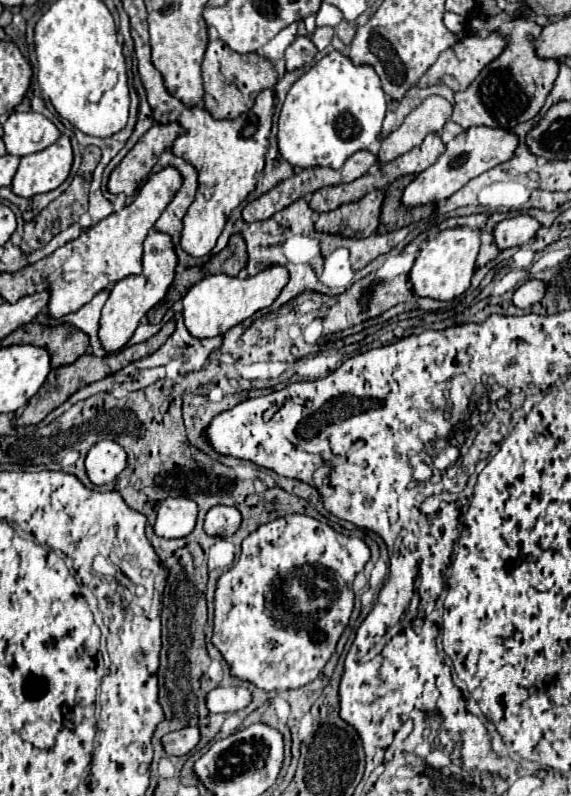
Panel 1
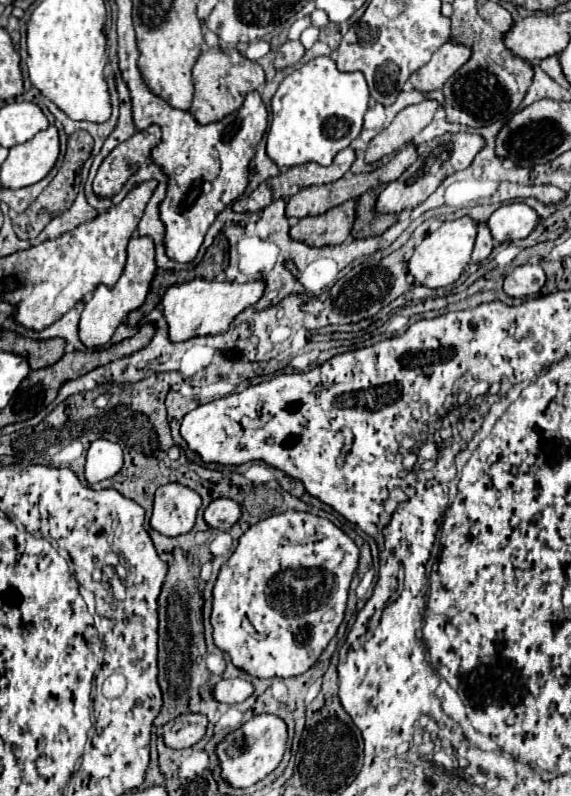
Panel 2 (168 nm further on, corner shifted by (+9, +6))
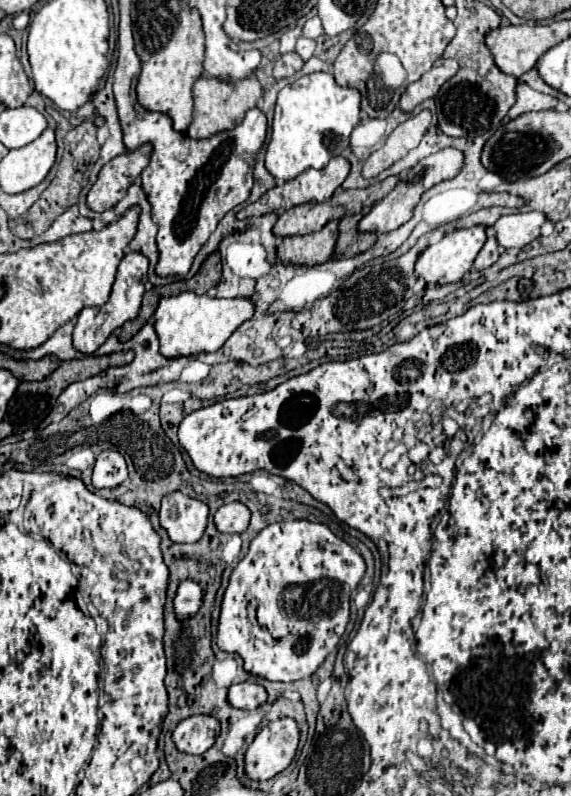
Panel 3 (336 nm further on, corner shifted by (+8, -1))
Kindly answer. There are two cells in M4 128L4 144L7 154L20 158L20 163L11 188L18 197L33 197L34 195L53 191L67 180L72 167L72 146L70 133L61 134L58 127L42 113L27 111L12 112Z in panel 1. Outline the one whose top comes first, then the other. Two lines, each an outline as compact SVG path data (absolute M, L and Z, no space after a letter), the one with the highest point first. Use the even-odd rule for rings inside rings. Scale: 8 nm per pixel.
M12 112L4 128L4 144L7 154L21 158L46 149L60 137L58 127L42 113Z
M70 133L60 134L59 139L46 149L21 157L11 183L14 194L28 198L62 185L73 163L70 141Z

